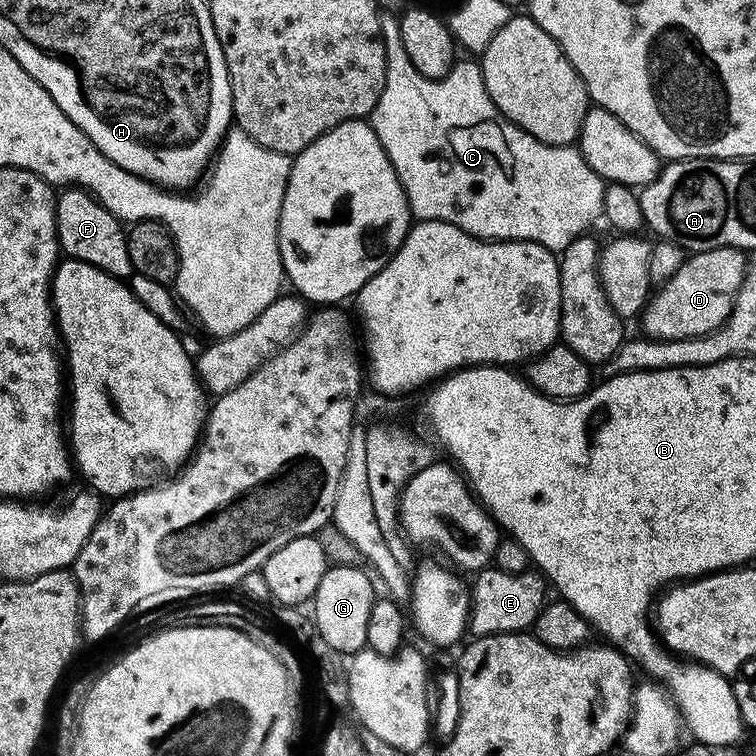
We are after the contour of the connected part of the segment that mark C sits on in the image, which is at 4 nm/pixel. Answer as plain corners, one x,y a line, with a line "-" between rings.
386,10
380,12
380,37
384,40
384,53
386,54
386,82
382,94
378,98
378,106
374,106
372,111
370,123
382,150
388,155
388,160
398,174
400,185
403,186
408,199
411,215
417,221
441,220
447,224
452,223
454,226
458,226
462,231
469,232
472,236
487,237
490,240
532,240
534,243
551,250
551,252
559,254
564,251
566,246
570,246
570,242
574,242
578,237
585,235
596,220
599,221
603,217
606,182
590,168
579,147
575,145
555,147
553,144
544,144
540,139
523,132
516,124
510,123
494,106
490,94
485,90
482,70
475,59
457,59
451,70
440,80
431,80
422,74
418,74
416,67
410,62
410,58
400,41
400,21
395,15
392,17

